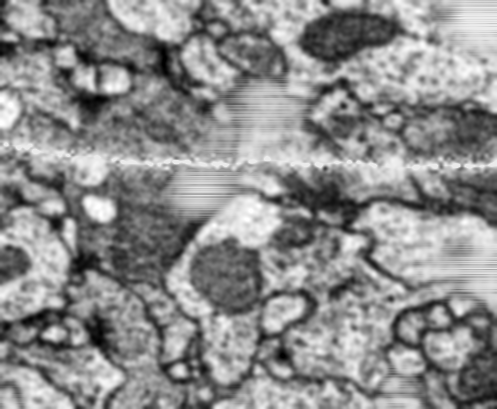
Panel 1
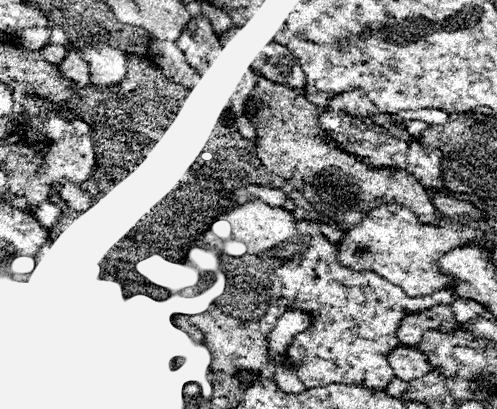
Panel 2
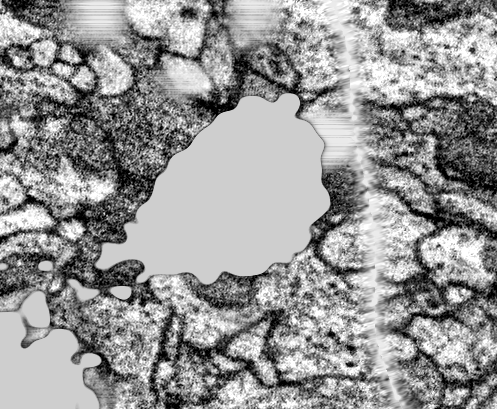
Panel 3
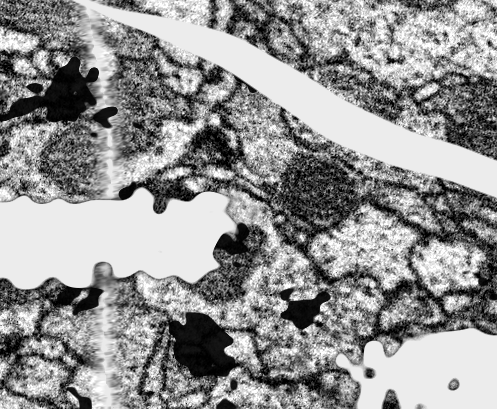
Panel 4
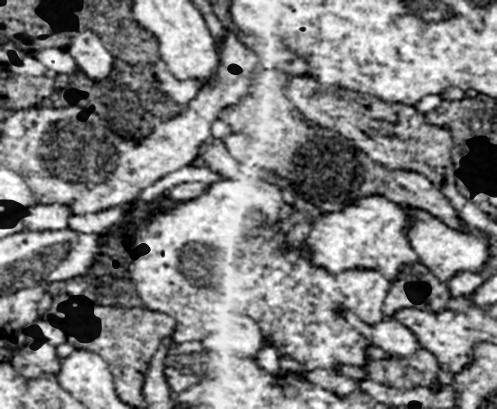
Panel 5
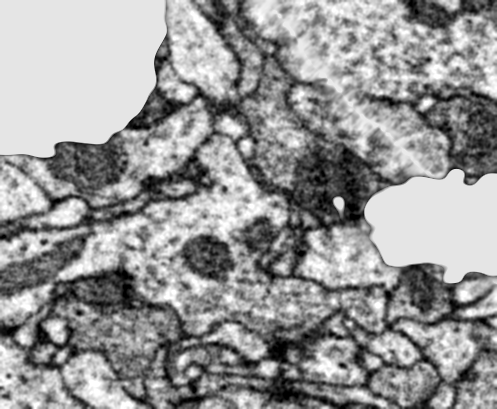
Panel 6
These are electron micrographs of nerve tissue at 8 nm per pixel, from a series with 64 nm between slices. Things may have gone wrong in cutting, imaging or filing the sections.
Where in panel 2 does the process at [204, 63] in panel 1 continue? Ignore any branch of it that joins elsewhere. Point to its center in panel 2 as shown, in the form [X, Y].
[199, 44]

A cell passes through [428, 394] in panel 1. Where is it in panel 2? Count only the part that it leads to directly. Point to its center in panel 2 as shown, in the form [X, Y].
[432, 390]

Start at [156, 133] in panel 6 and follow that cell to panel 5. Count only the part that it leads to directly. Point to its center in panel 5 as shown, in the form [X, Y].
[69, 157]

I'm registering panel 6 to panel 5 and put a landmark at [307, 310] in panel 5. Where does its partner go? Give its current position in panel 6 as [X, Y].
[310, 323]

